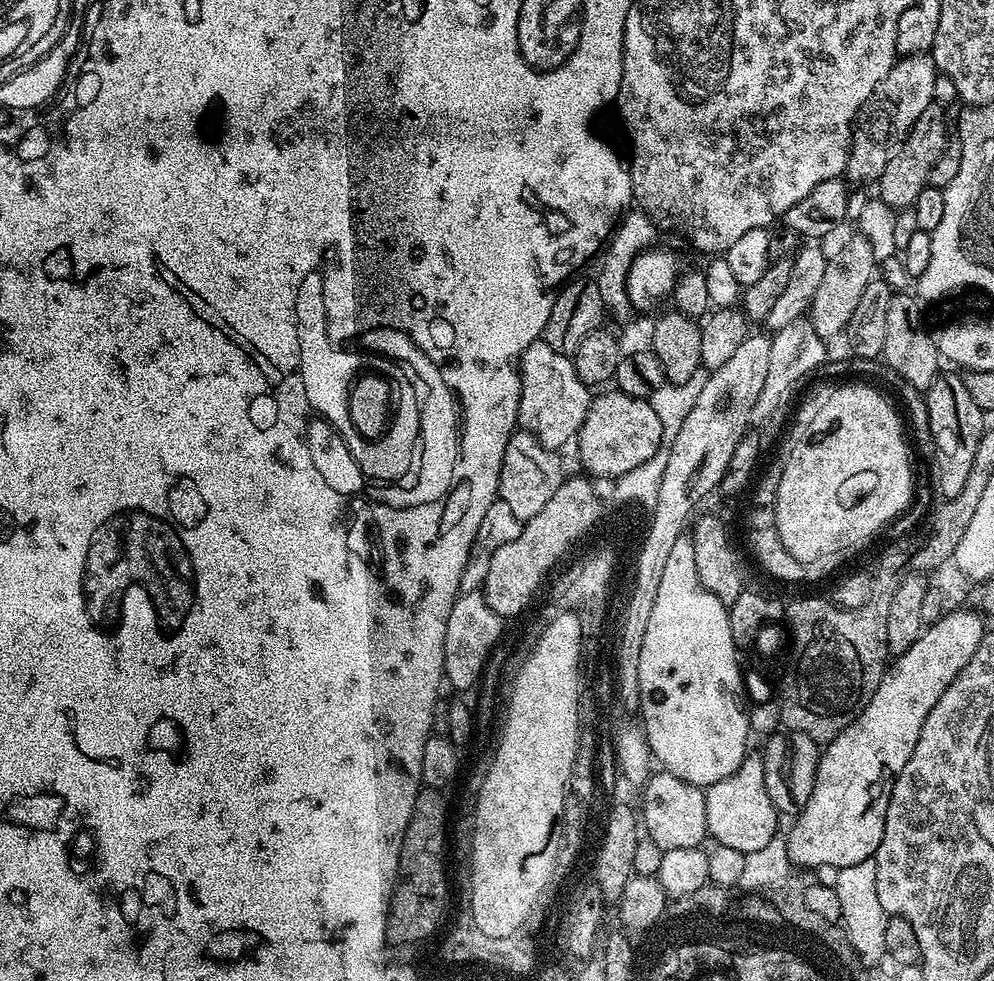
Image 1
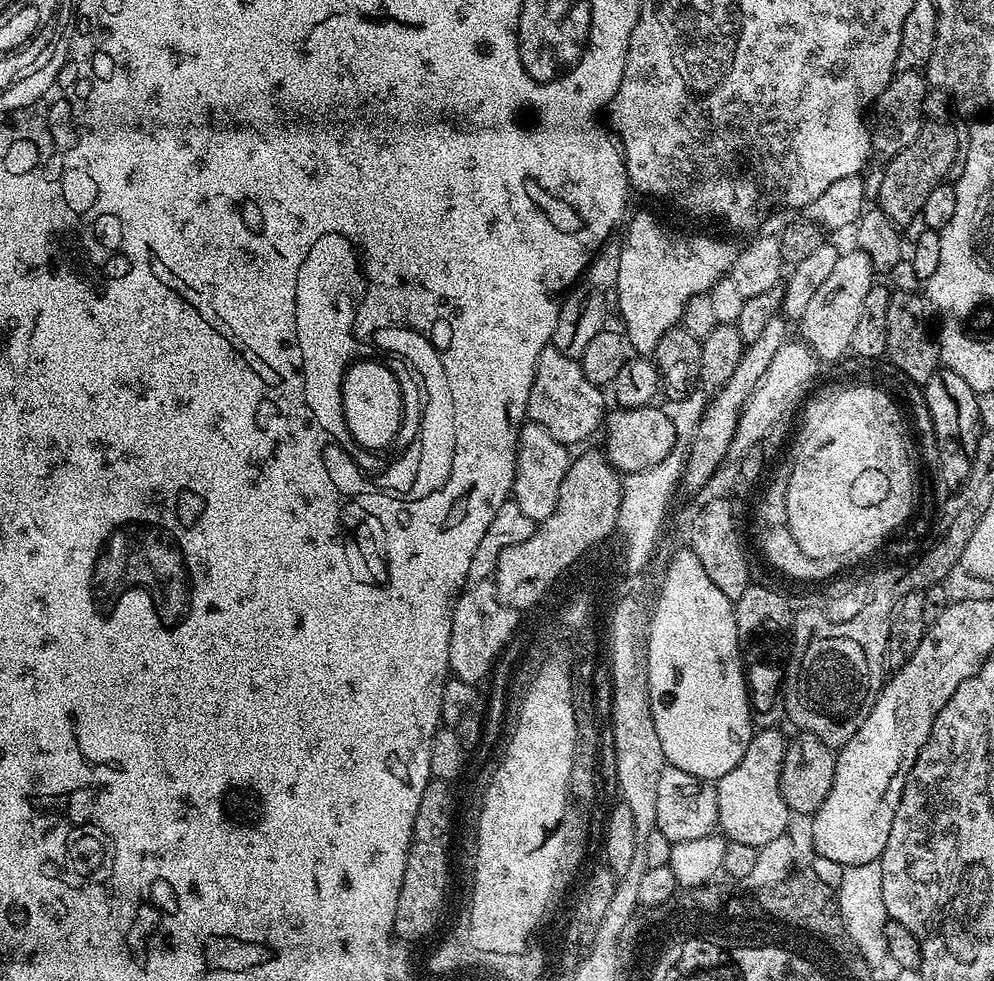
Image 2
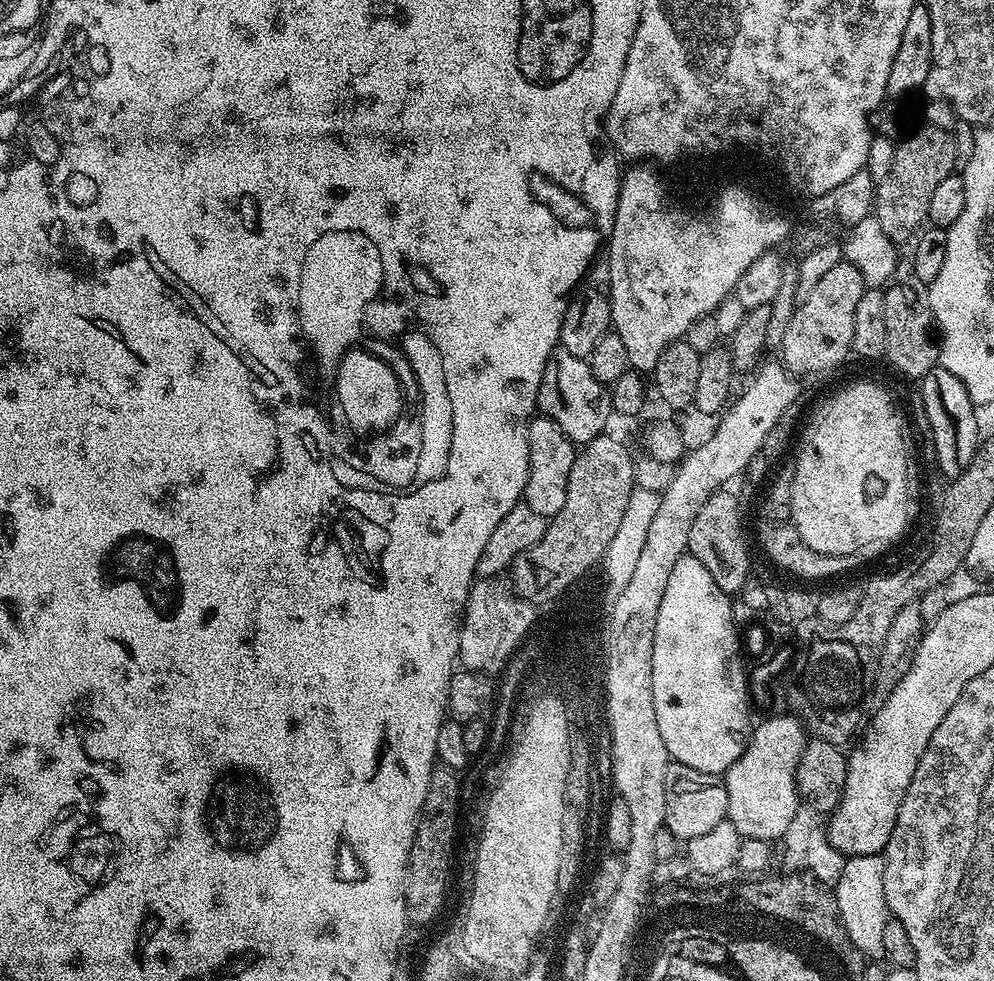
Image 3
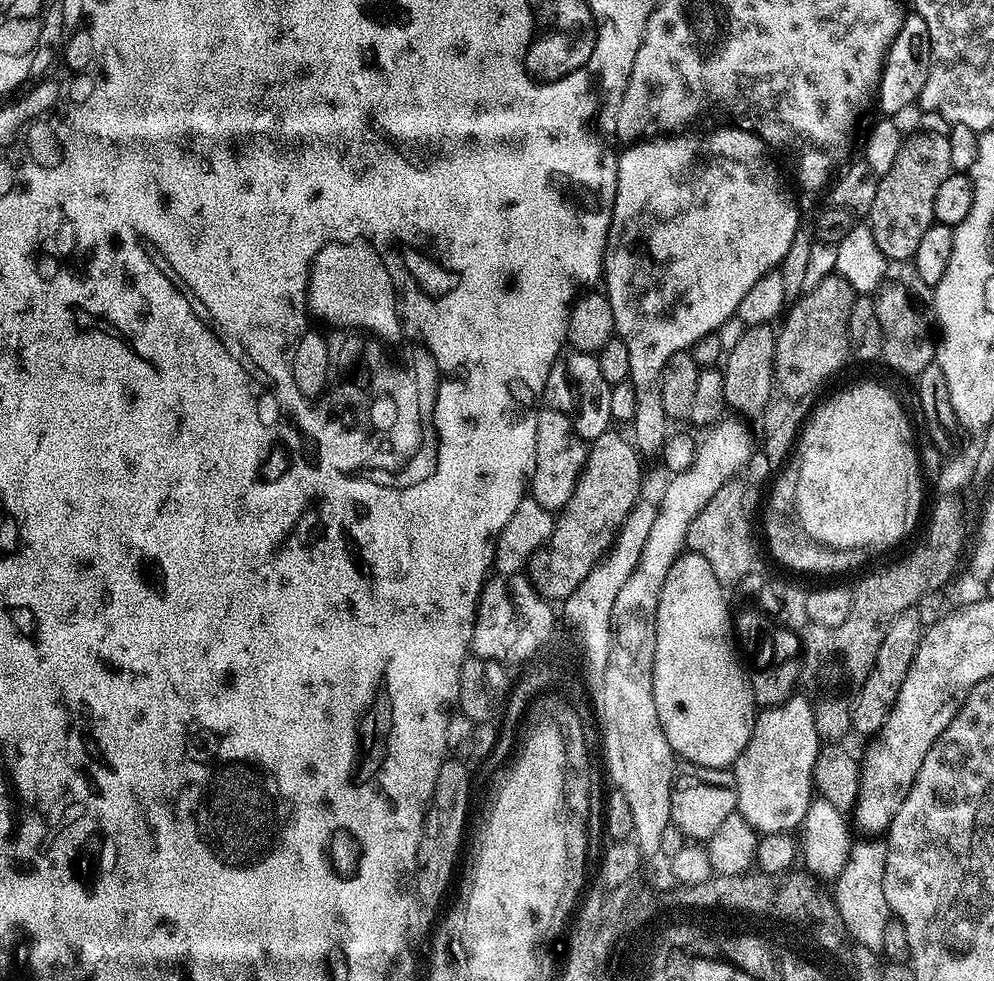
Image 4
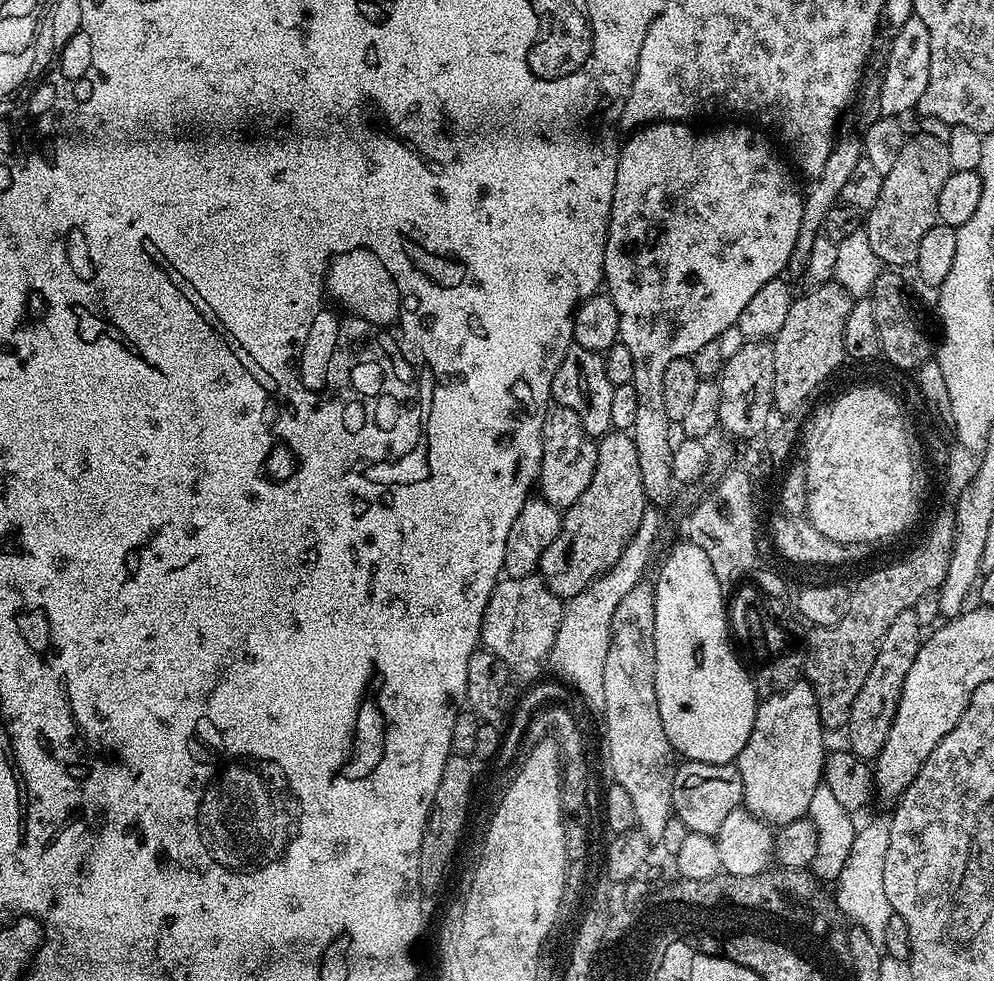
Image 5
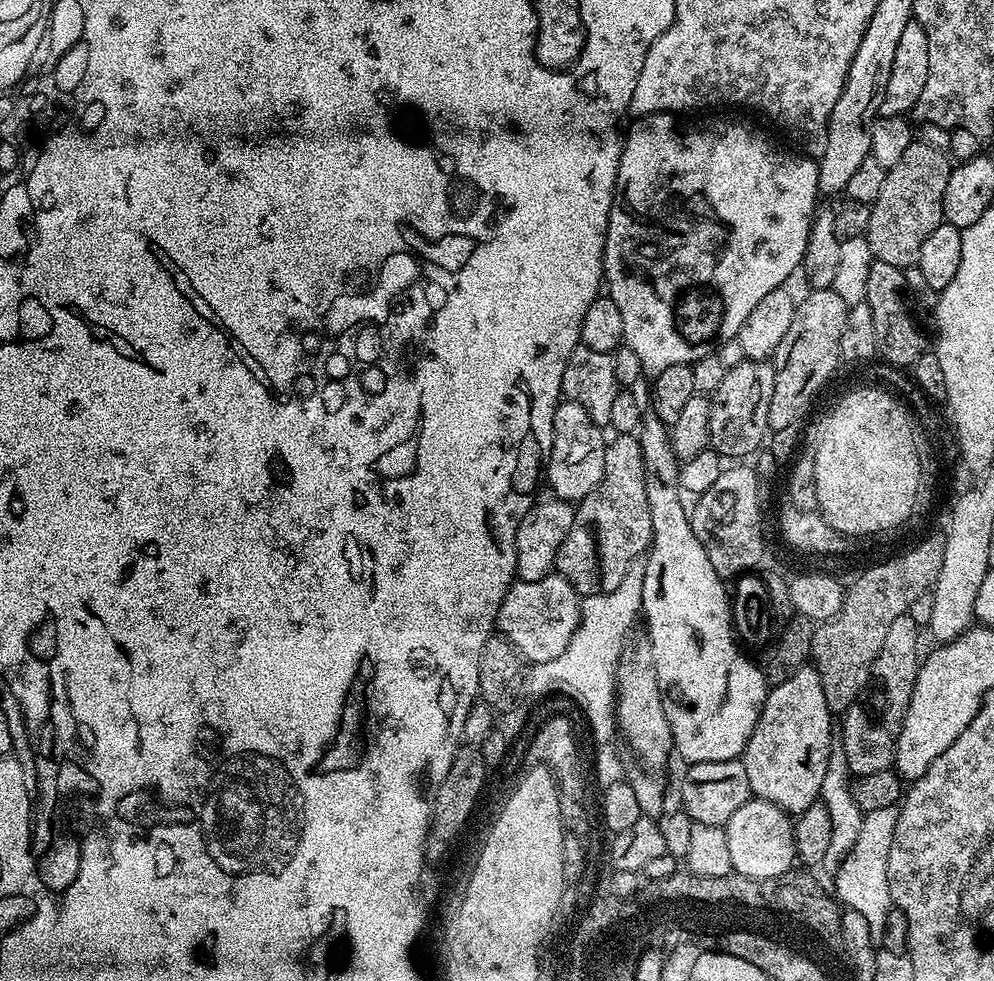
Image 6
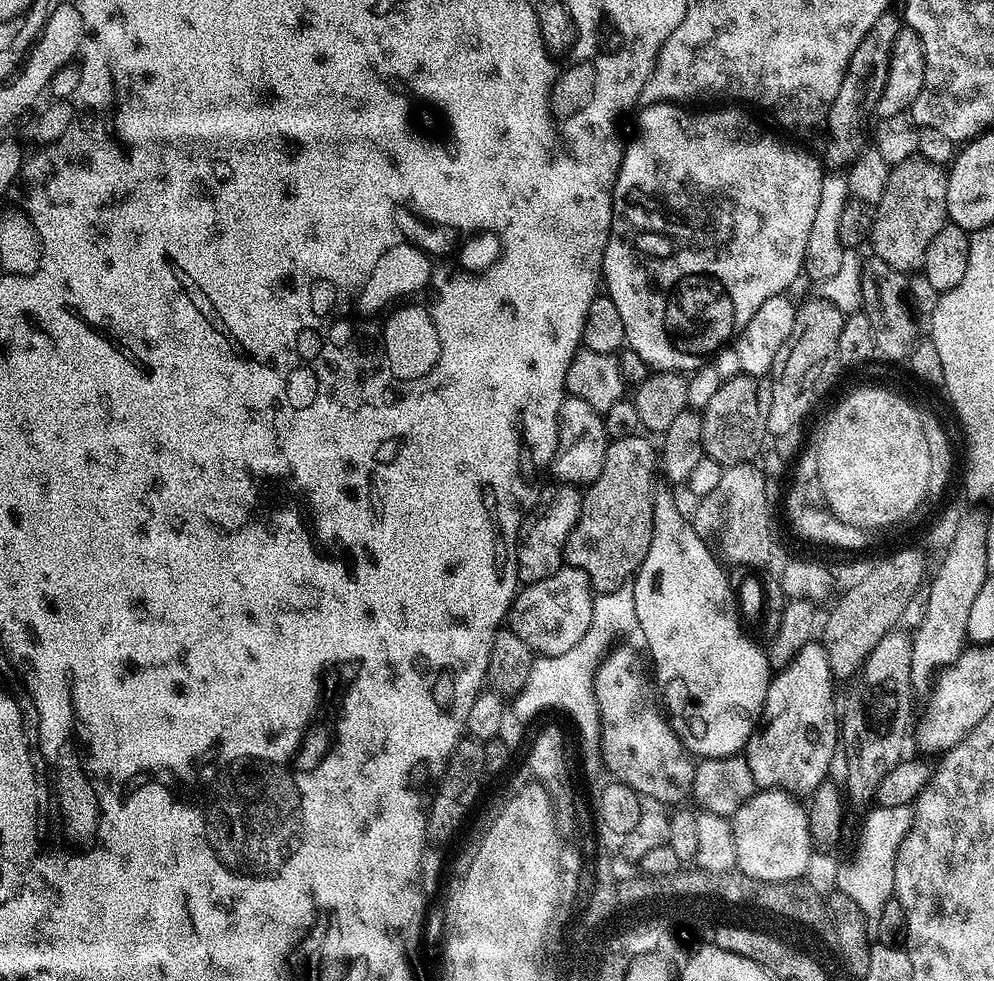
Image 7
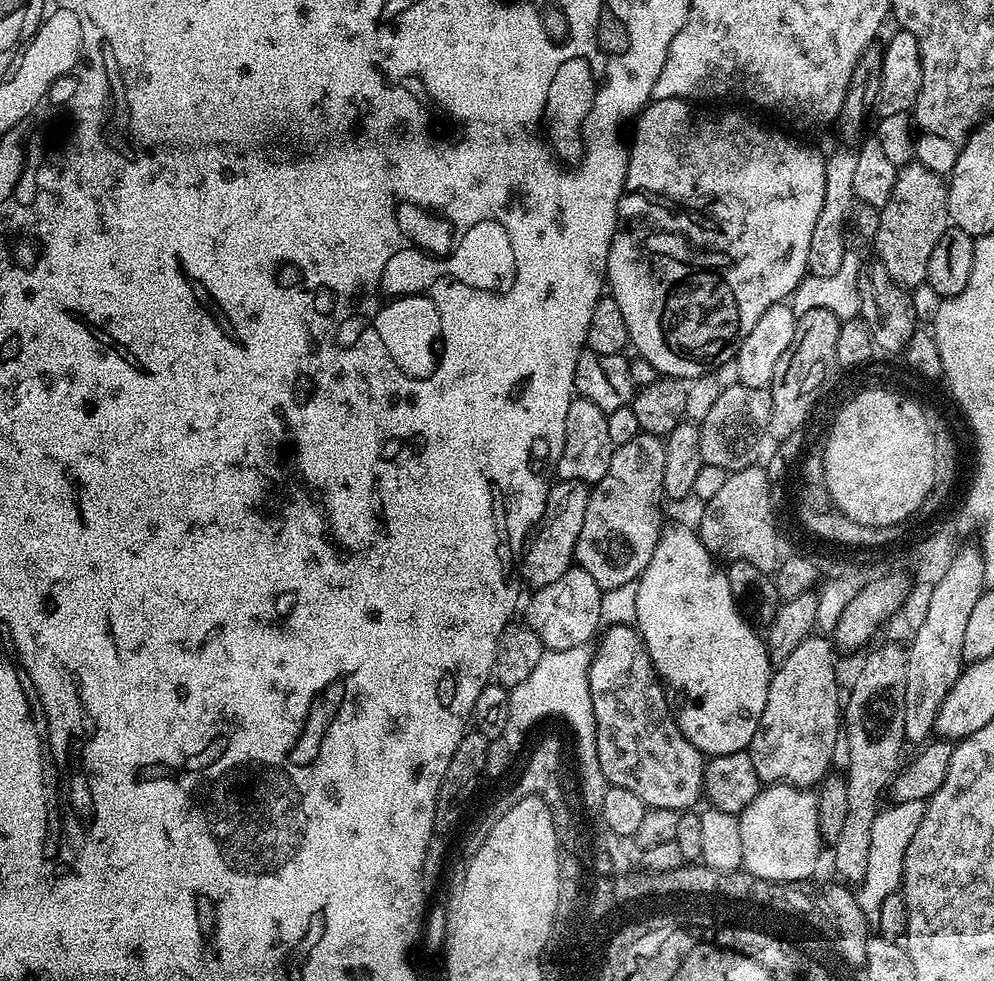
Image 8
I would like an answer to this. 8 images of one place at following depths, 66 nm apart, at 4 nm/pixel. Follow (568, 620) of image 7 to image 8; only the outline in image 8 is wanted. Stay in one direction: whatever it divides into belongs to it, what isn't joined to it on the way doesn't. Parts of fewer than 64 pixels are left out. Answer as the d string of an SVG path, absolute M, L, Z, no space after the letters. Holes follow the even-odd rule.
M579 566L569 568L566 574L562 574L562 578L558 578L558 582L550 582L550 586L542 586L535 589L531 593L532 601L528 604L528 624L531 635L535 637L541 645L545 644L545 649L552 652L565 652L571 648L583 648L589 643L588 639L592 635L597 635L598 629L601 627L600 619L600 598L602 590L598 586L598 582L594 582L594 578L590 578L590 574L586 574L586 570L582 570Z

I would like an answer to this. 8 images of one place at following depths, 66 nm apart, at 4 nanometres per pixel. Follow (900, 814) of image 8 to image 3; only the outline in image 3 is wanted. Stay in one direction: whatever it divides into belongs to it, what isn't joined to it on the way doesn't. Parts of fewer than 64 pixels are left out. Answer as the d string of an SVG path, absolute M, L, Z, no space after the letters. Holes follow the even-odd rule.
M858 855L849 857L843 866L842 877L834 886L834 895L838 902L840 917L850 934L851 941L865 957L879 959L884 955L883 931L885 924L890 918L888 907L885 900L885 887L882 885L882 879L885 877L885 864L883 855Z

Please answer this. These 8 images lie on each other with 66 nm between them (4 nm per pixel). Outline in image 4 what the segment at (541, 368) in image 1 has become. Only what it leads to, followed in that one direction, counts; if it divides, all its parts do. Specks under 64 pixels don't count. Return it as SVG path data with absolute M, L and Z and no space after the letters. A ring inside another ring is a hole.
M564 350L550 366L543 399L547 407L557 408L573 417L576 433L586 442L591 442L613 427L614 421L610 414L611 393L612 385L606 382L606 378L602 378L602 370L598 370L598 362L593 353Z

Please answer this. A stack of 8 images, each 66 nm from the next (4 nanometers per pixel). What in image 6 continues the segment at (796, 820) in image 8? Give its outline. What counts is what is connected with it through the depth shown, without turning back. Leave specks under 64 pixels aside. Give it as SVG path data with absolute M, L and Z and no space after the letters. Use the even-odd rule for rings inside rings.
M750 798L738 806L723 825L732 872L737 876L765 880L789 871L798 860L793 825L794 820L789 813L765 800Z

